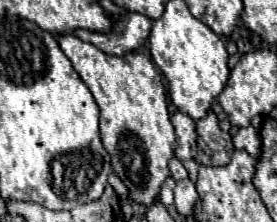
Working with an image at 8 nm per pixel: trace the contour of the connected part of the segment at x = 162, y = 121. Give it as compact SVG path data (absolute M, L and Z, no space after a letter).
M64 34L58 38L62 52L70 58L74 70L80 74L84 84L90 88L96 104L100 106L100 132L102 132L102 144L106 152L112 158L112 170L120 176L124 186L128 188L130 200L142 206L152 206L158 200L160 186L170 176L168 162L174 158L176 150L176 132L170 120L166 88L162 84L162 76L152 66L150 58L140 52L130 52L126 56L108 56L102 50L98 50L94 44L82 42L80 38L72 34Z

